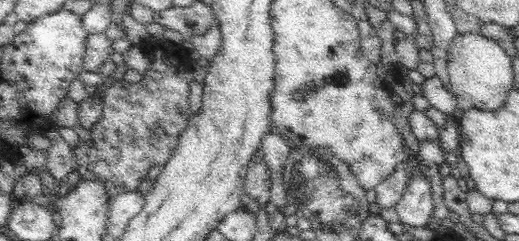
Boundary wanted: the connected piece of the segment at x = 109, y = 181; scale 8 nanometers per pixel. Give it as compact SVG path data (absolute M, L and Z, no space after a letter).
M150 35L147 40L166 47L168 55L154 55L142 79L132 85L130 97L110 97L110 89L103 91L101 118L90 131L94 149L73 151L79 177L97 177L104 182L110 197L137 191L148 168L162 167L176 151L180 134L193 116L188 102L190 83L193 81L191 72L182 70L182 67L179 69L168 61L170 53L180 47L163 35Z

